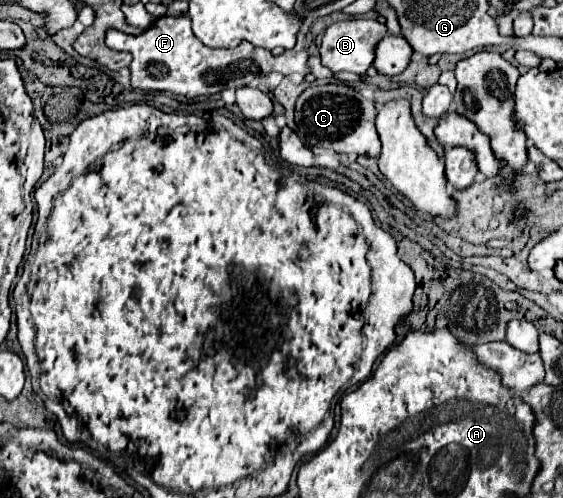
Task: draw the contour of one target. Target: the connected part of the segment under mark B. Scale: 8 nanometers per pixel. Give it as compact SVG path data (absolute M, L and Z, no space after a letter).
M353 18L345 22L331 24L321 42L321 64L329 70L347 70L355 74L365 74L375 58L375 44L387 34L387 26L377 20L367 18Z

